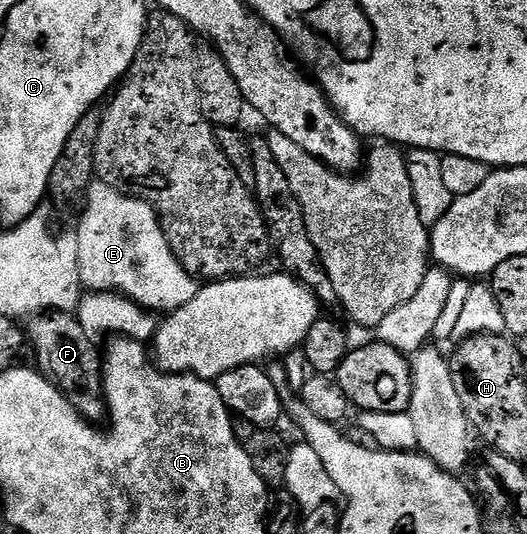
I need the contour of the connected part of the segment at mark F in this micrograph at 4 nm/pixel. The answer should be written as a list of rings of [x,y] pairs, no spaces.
[[[47,312],[31,317],[24,326],[28,339],[29,349],[32,351],[32,358],[36,363],[36,369],[39,374],[44,375],[57,390],[63,394],[72,404],[72,408],[76,408],[76,412],[80,412],[80,416],[85,418],[91,424],[102,424],[107,421],[108,411],[106,409],[106,386],[102,382],[102,363],[103,355],[96,347],[95,339],[88,336],[88,332],[84,332],[84,328],[80,328],[77,317],[70,312]]]

